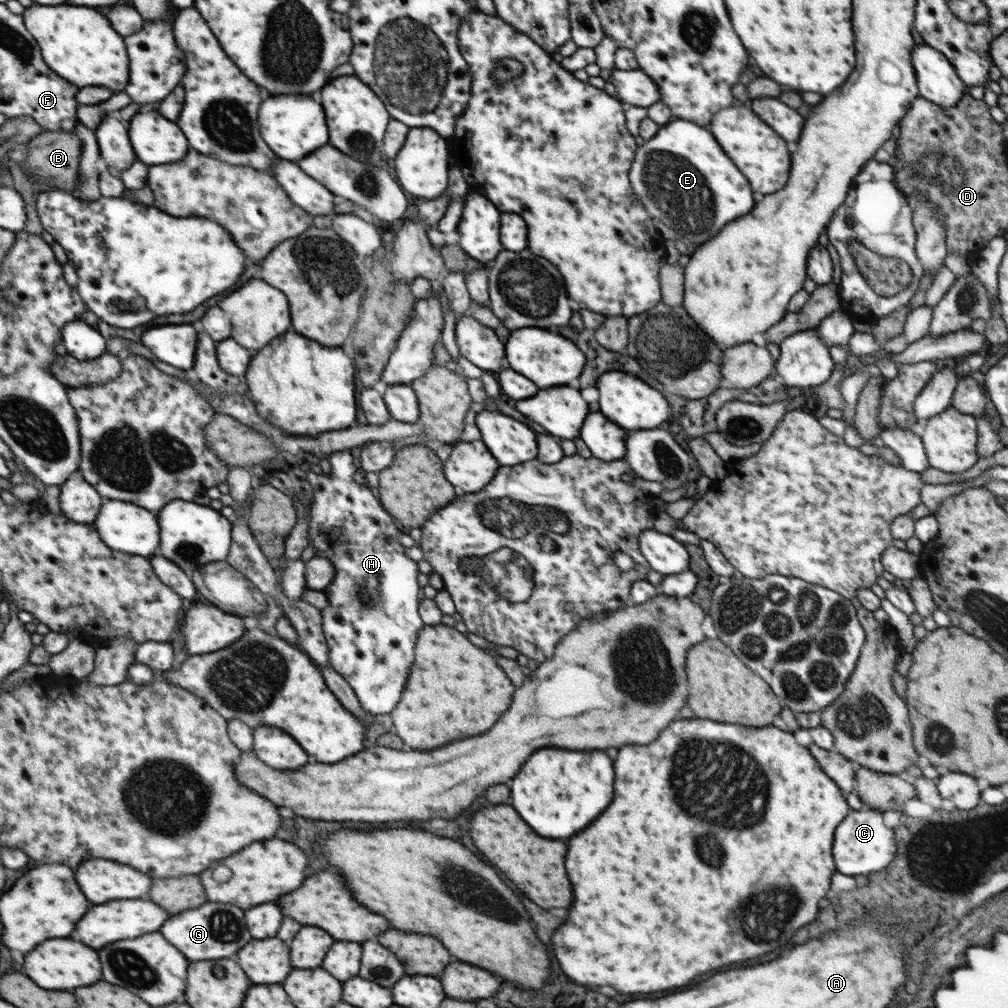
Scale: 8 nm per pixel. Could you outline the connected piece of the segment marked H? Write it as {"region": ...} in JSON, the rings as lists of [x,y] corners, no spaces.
{"region":[[[350,450],[332,453],[328,459],[330,474],[318,475],[310,471],[307,479],[314,491],[309,528],[316,548],[315,556],[328,559],[336,567],[334,580],[322,590],[329,606],[321,610],[331,668],[346,679],[366,712],[390,714],[402,696],[408,670],[414,662],[414,644],[425,625],[419,615],[419,602],[423,596],[416,579],[420,573],[418,562],[404,553],[405,547],[397,539],[400,531],[392,523],[394,517],[376,499],[375,491],[352,478],[357,469]]]}

